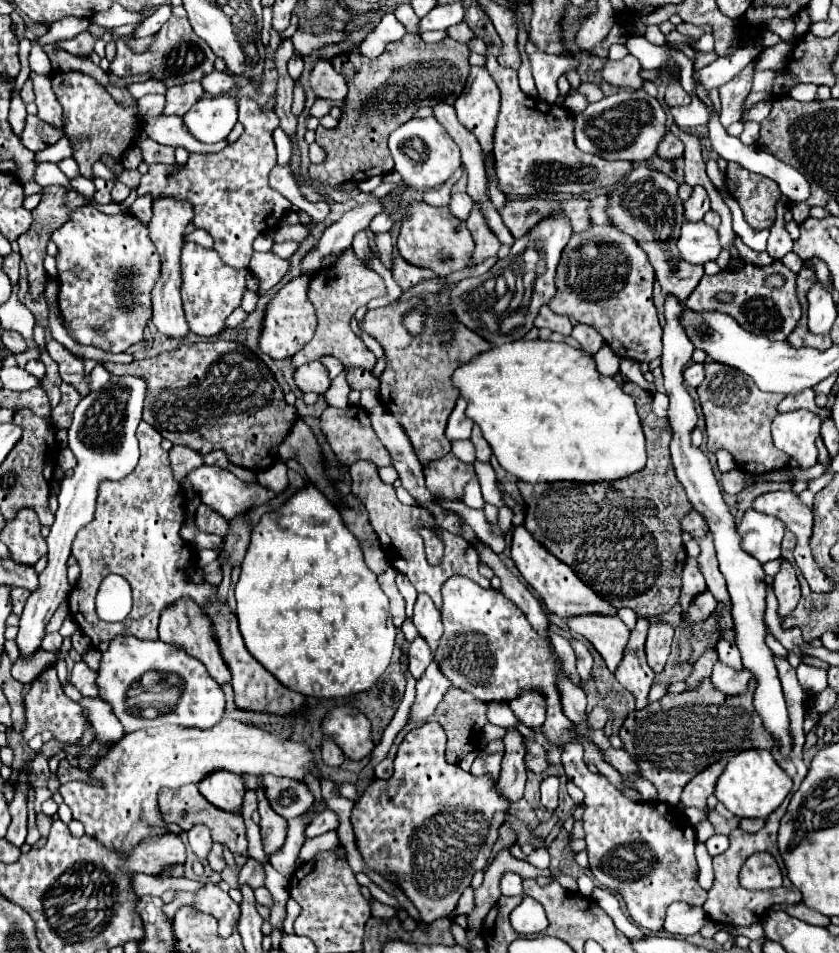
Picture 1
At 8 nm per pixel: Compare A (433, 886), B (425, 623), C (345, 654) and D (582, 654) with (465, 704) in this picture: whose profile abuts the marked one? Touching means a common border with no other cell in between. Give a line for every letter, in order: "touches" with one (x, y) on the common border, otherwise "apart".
A: touches (445, 742)
B: apart
C: apart
D: apart

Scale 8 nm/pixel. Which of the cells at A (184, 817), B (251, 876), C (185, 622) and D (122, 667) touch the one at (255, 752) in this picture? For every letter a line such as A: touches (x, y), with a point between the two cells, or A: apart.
A: touches (171, 788)
B: apart
C: apart
D: touches (177, 724)

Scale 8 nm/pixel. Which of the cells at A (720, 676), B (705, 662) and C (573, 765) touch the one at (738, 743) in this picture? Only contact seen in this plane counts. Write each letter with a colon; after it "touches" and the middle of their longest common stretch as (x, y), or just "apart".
A: touches (723, 692)
B: touches (698, 685)
C: touches (666, 803)

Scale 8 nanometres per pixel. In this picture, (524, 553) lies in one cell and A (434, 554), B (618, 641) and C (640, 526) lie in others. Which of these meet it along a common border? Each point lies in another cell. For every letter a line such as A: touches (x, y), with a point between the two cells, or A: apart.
A: apart
B: touches (592, 613)
C: touches (570, 568)

